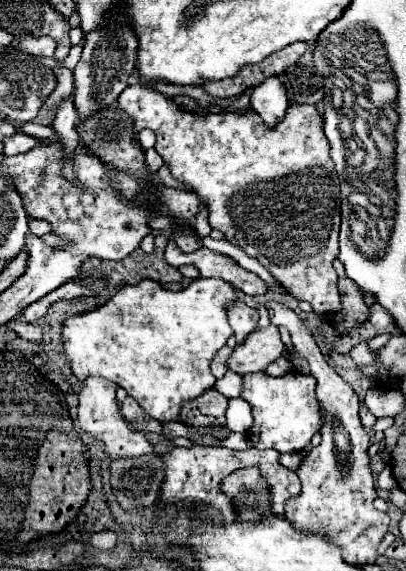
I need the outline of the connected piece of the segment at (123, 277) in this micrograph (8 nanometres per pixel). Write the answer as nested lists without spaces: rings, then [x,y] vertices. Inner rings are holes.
[[[156,236],[156,238],[154,238],[154,252],[152,252],[152,254],[146,254],[146,252],[142,252],[142,250],[138,248],[138,250],[134,250],[130,256],[126,256],[124,260],[118,260],[118,262],[114,262],[114,260],[102,260],[102,258],[94,258],[94,256],[88,258],[88,260],[84,260],[82,266],[80,266],[80,270],[78,270],[78,274],[76,274],[72,280],[68,280],[66,284],[58,286],[56,290],[48,292],[46,296],[42,296],[42,298],[36,300],[34,304],[30,304],[30,306],[24,310],[24,320],[26,320],[26,322],[34,322],[34,320],[42,318],[42,316],[48,312],[48,308],[50,308],[54,302],[58,302],[58,300],[74,300],[74,298],[82,298],[82,296],[100,296],[100,298],[108,298],[110,294],[116,292],[118,286],[122,286],[122,284],[138,284],[140,280],[146,280],[146,278],[156,280],[158,284],[182,282],[182,274],[180,274],[174,266],[170,266],[170,264],[164,260],[164,248],[166,248],[166,244],[168,244],[168,238],[166,238],[166,236]]]

